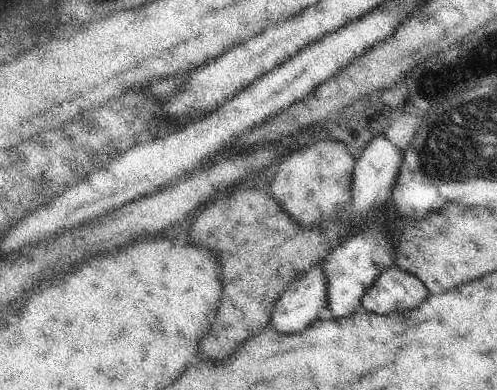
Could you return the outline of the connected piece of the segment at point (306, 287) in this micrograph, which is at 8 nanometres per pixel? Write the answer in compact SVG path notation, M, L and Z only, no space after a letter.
M326 262L311 269L307 276L294 282L275 307L273 326L281 334L303 334L329 306Z

